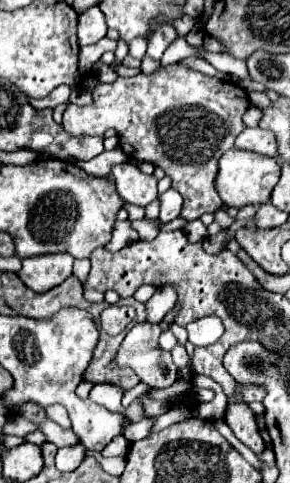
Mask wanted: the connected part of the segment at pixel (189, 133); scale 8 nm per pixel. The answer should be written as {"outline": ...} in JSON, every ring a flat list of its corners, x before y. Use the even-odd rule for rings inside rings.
{"outline":[[180,64,160,66,152,76,138,74,134,78,118,78,112,84,98,84,92,92,92,106,68,104,64,112,64,130,74,136,102,136,108,128,114,128,120,138,122,152,134,160,150,162,162,168,172,178,172,188,178,190,184,198,182,218,196,220,204,212,216,212,222,207,222,200,214,188,214,178,218,172,216,160,232,148,234,138,244,130,242,116,250,106,248,94,244,88,230,80,212,78,208,74,184,68]]}

